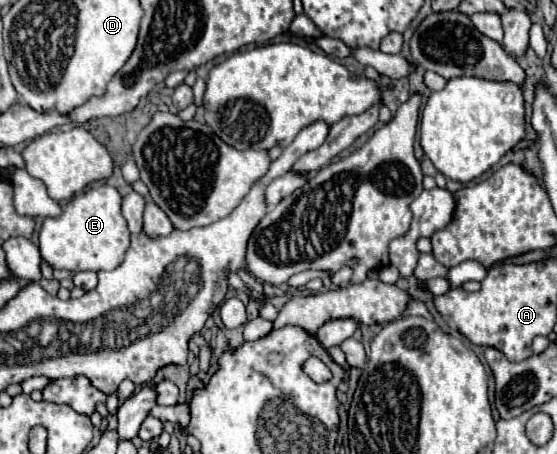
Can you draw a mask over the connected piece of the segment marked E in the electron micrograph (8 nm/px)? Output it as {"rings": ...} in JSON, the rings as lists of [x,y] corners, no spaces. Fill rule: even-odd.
{"rings":[[[108,184],[94,186],[86,192],[76,194],[72,200],[66,202],[60,216],[44,218],[44,224],[40,228],[40,256],[42,256],[42,260],[46,260],[52,268],[70,270],[70,272],[114,270],[114,266],[118,266],[122,262],[122,258],[130,246],[130,232],[128,232],[128,224],[122,216],[120,204],[122,204],[122,196],[118,194],[118,190],[114,186],[108,186]]]}

